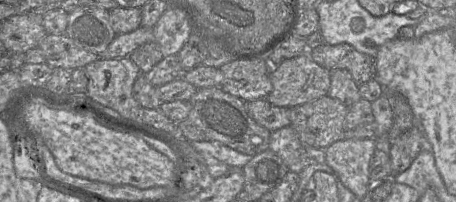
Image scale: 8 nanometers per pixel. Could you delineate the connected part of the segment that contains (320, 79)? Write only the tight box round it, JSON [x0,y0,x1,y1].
[267,52,331,108]

